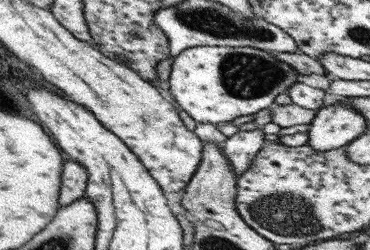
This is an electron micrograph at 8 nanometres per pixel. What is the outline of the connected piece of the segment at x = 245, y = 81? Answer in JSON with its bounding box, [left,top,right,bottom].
[168,46,297,124]

